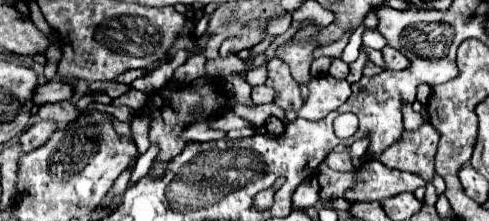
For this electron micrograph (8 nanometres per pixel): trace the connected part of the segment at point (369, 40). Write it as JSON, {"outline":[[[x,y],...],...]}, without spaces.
{"outline":[[[365,27],[365,31],[363,31],[363,45],[373,47],[373,49],[379,49],[379,47],[385,45],[385,39],[383,39],[375,29]]]}

